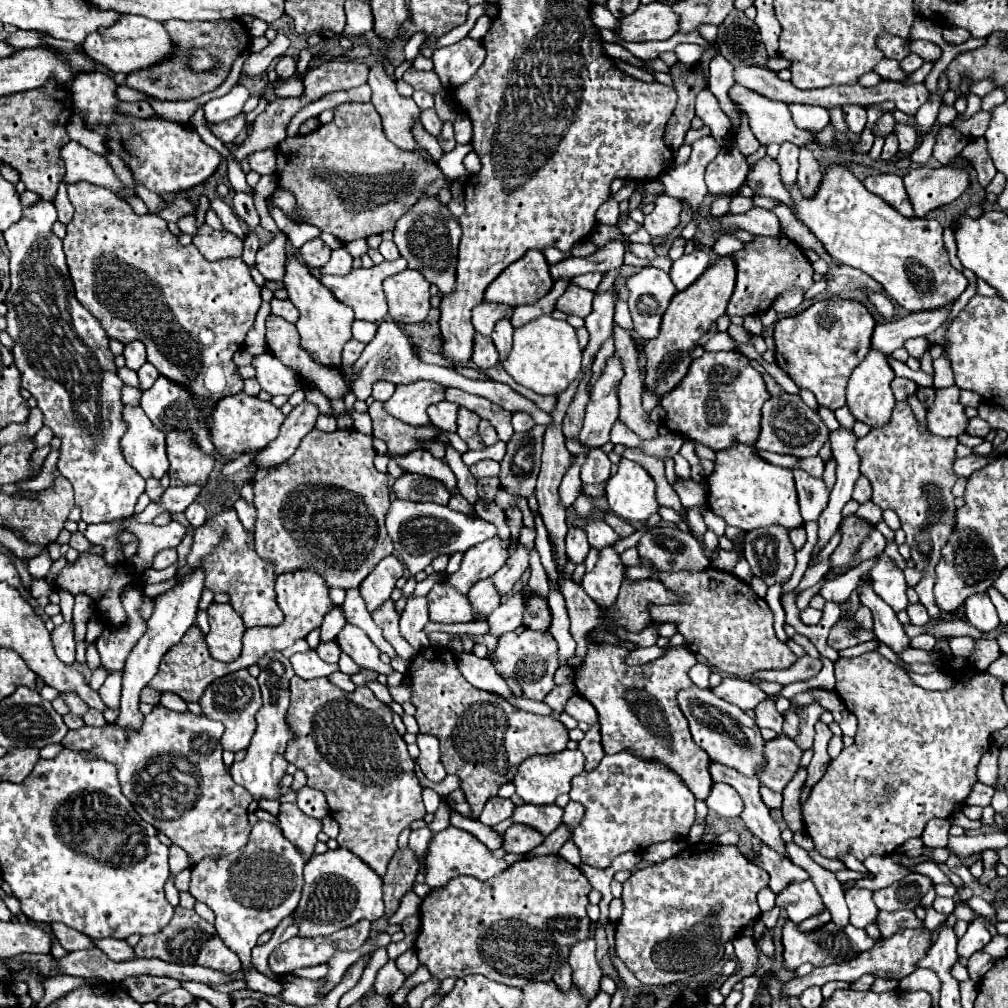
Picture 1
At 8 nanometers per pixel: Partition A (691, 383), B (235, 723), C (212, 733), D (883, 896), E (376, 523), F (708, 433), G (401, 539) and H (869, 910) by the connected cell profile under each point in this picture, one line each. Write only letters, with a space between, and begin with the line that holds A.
A F
B
C
D
E
G
H

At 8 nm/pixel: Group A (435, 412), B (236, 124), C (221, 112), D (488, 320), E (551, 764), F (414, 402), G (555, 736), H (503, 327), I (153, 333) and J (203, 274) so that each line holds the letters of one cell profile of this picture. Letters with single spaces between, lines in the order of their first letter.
A
B
C
D
E
F
G
H
I J

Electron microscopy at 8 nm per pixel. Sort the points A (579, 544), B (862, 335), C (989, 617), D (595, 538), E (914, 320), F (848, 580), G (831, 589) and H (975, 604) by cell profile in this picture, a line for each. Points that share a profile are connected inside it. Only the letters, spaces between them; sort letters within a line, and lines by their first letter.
A
B
C H
D
E
F G

